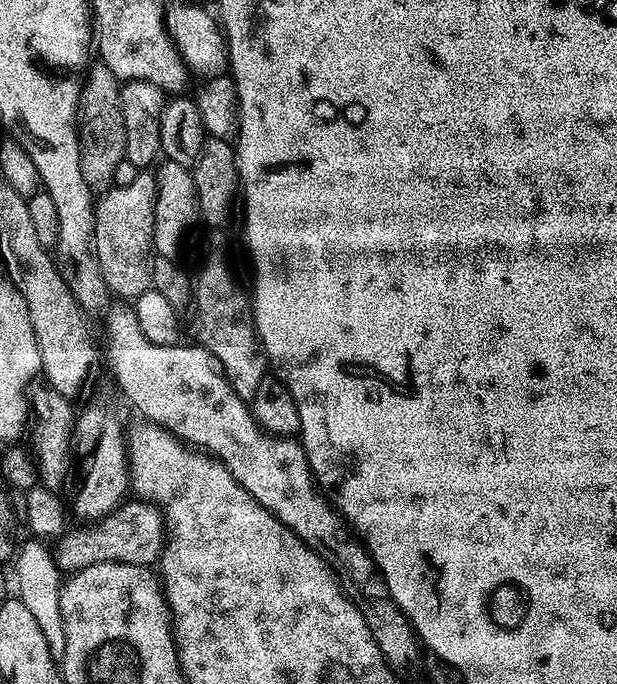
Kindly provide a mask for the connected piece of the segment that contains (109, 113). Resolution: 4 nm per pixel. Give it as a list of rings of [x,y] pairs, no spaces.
[[[96,62],[87,69],[80,88],[78,135],[82,178],[86,178],[86,186],[90,186],[93,194],[103,194],[113,188],[114,170],[126,154],[126,125],[123,121],[121,87],[122,82],[110,69]]]

